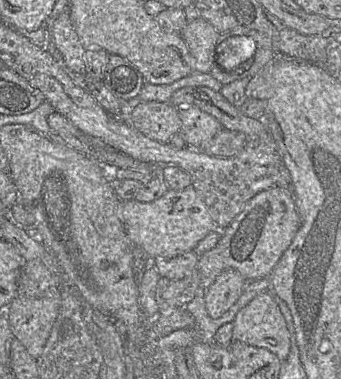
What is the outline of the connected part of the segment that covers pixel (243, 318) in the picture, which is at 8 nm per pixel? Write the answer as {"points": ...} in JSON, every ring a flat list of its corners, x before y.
{"points":[[271,291,258,294,238,311,233,320,233,336,234,340,268,349,281,361,287,357,290,351,291,340,286,321,275,295]]}

